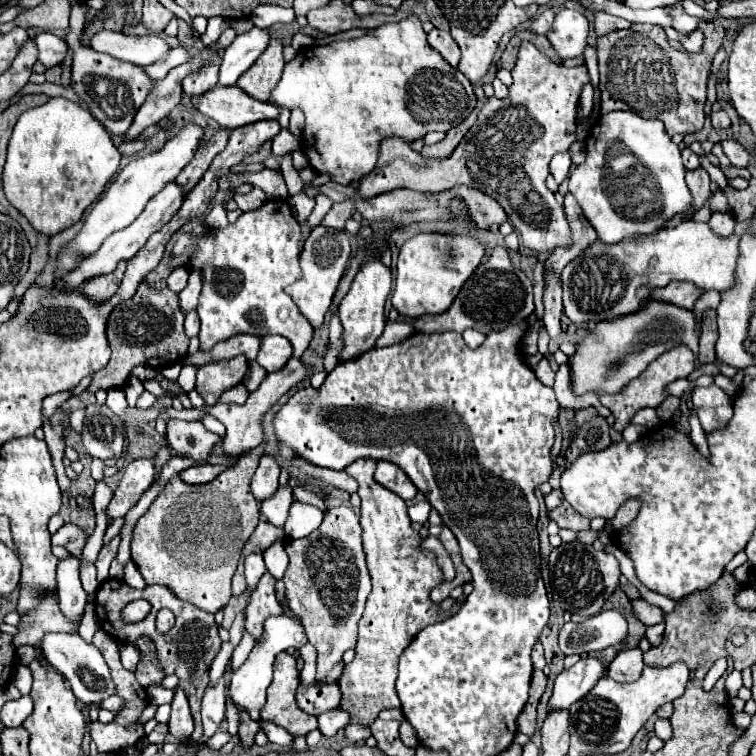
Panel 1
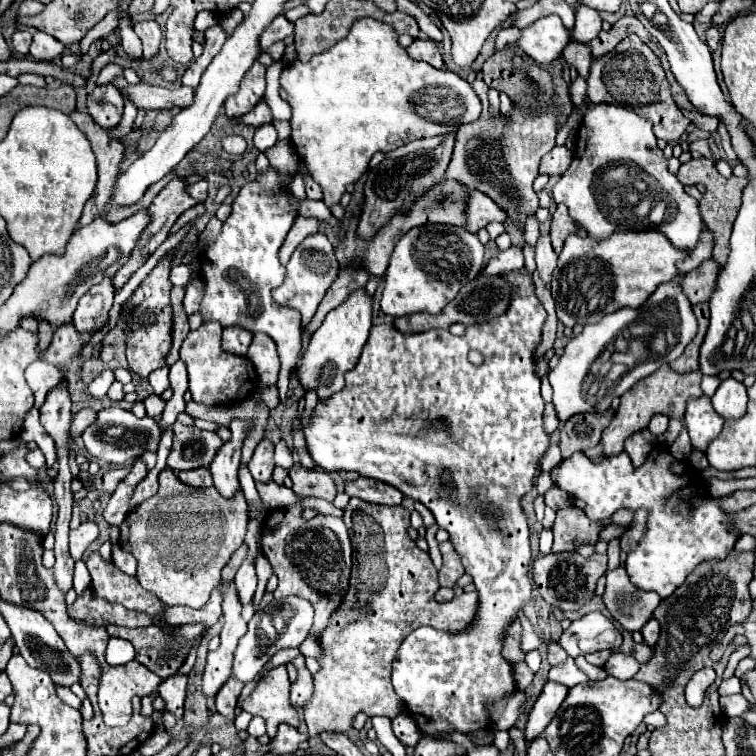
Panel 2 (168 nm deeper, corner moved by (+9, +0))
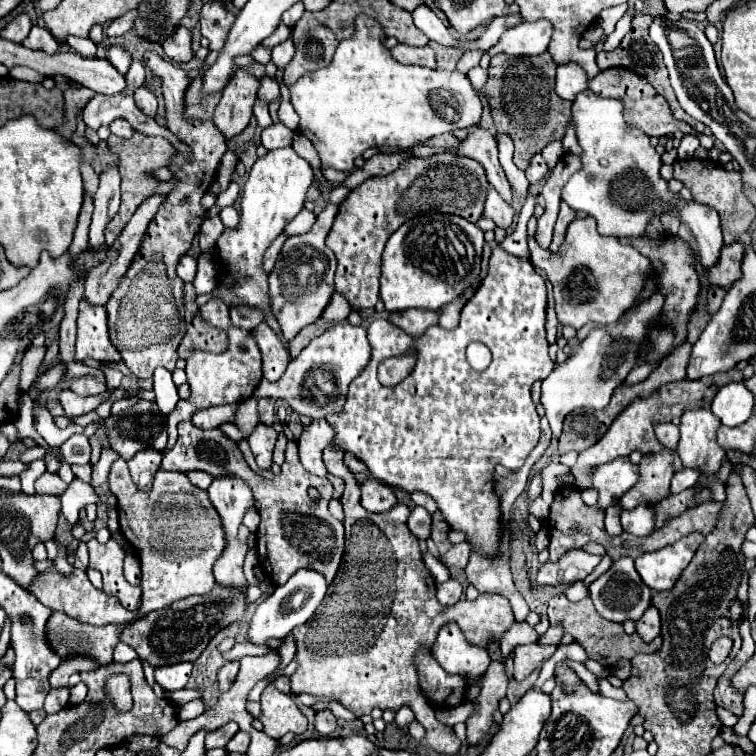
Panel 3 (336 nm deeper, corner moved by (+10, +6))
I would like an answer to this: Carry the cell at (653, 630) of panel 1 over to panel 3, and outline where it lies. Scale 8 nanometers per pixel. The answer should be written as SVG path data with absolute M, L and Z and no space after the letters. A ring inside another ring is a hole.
M651 605L651 607L645 611L645 615L643 615L635 625L637 625L639 637L641 637L645 643L649 643L649 641L653 641L655 637L659 637L659 633L661 633L661 619L659 619L657 607Z

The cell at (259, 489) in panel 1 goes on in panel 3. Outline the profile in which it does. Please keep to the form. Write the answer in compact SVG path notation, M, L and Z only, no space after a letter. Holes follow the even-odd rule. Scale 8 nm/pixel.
M259 423L247 441L251 445L251 451L255 455L257 465L261 469L271 469L271 455L273 455L273 447L277 441L277 431L269 425Z

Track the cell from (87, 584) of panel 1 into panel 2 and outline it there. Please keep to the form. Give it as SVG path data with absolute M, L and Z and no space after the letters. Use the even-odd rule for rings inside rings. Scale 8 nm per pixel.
M82 523L78 529L69 532L69 552L74 561L82 559L82 553L86 547L98 537L98 527L96 523Z

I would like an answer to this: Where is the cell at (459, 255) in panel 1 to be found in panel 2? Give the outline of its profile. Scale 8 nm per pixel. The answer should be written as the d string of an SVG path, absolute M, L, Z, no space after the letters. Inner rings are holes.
M422 225L410 229L396 243L390 265L386 269L382 311L392 317L408 313L440 313L460 291L464 283L474 279L482 269L484 245L464 227L456 225Z

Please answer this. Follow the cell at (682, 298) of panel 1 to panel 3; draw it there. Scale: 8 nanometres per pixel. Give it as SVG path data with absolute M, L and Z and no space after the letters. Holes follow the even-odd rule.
M733 243L725 245L719 257L717 267L707 269L707 277L713 285L729 289L737 279L741 279L741 261L745 255L745 245Z

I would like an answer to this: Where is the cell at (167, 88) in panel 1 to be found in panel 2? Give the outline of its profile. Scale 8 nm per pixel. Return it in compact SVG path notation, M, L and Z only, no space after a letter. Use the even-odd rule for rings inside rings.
M72 111L72 121L80 127L80 131L86 133L86 137L92 141L92 149L98 159L98 185L96 185L96 207L98 213L102 213L102 207L106 207L106 199L110 199L110 187L114 185L114 179L118 175L118 163L124 153L122 139L112 137L112 129L104 129L86 113Z

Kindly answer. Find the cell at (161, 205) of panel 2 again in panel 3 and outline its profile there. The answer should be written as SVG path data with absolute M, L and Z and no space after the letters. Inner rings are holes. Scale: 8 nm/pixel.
M151 195L151 197L147 197L147 199L139 205L139 209L137 209L135 215L131 217L131 221L125 225L125 229L121 231L121 237L115 239L113 247L109 247L107 257L85 275L85 301L87 301L89 305L105 305L105 303L107 303L109 295L115 291L115 287L117 287L119 281L123 279L125 271L129 269L129 265L131 265L131 261L133 261L133 257L135 257L135 251L139 249L139 243L141 243L141 239L143 239L143 233L145 233L149 221L153 219L153 213L157 213L157 209L161 207L161 201L165 201L163 195Z

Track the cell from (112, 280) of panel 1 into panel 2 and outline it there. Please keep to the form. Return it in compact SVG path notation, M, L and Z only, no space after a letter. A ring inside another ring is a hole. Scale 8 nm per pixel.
M110 277L90 287L90 291L78 301L78 307L74 311L74 325L78 327L78 331L104 327L104 323L108 321L108 311L112 307L114 295L116 289Z

